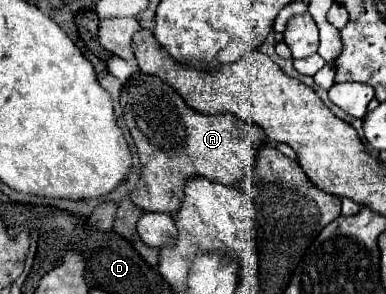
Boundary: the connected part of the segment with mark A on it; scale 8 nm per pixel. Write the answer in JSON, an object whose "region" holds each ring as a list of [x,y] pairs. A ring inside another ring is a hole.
{"region":[[[139,73],[137,77],[129,79],[127,87],[121,93],[121,107],[141,159],[141,181],[139,187],[131,191],[131,199],[145,213],[175,215],[183,203],[185,183],[191,177],[205,177],[221,185],[241,183],[255,169],[259,145],[265,141],[265,133],[257,125],[241,121],[233,115],[201,115],[193,111],[167,83],[163,83],[159,77],[145,73]]]}

